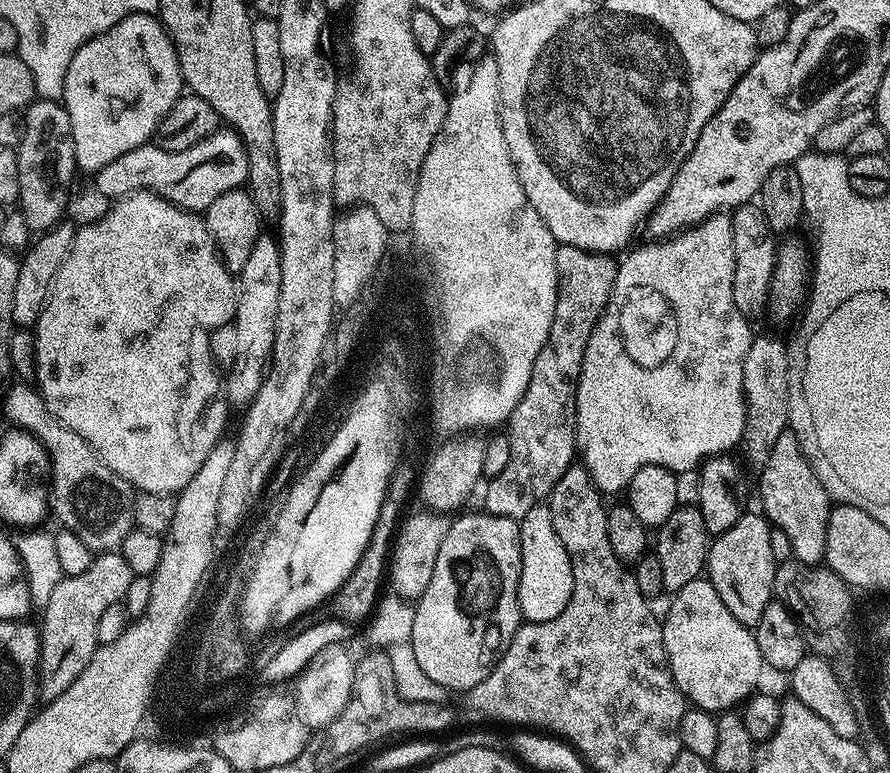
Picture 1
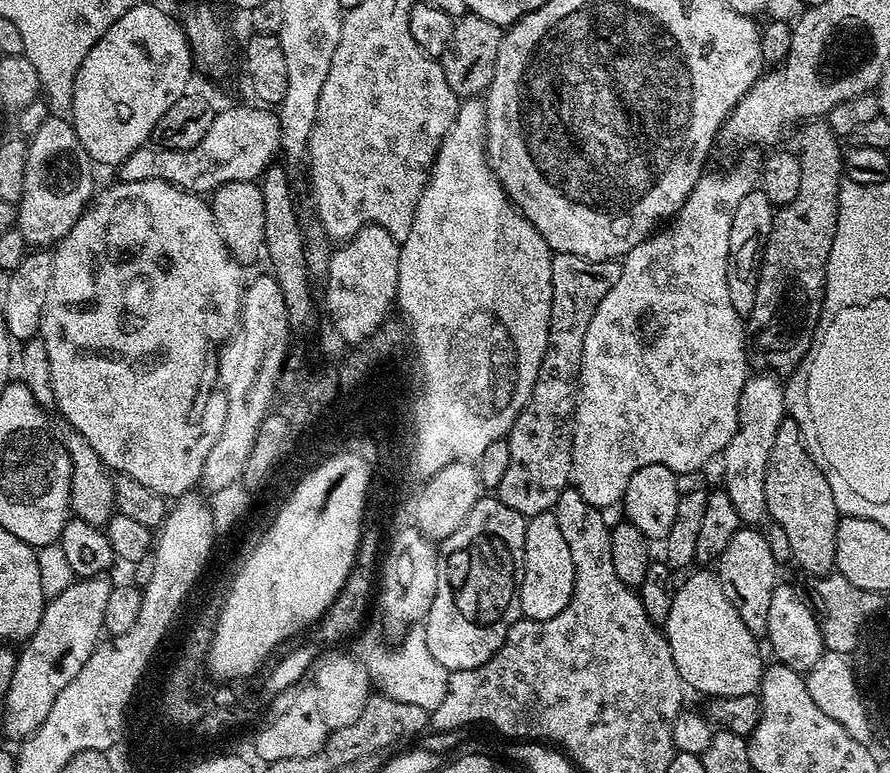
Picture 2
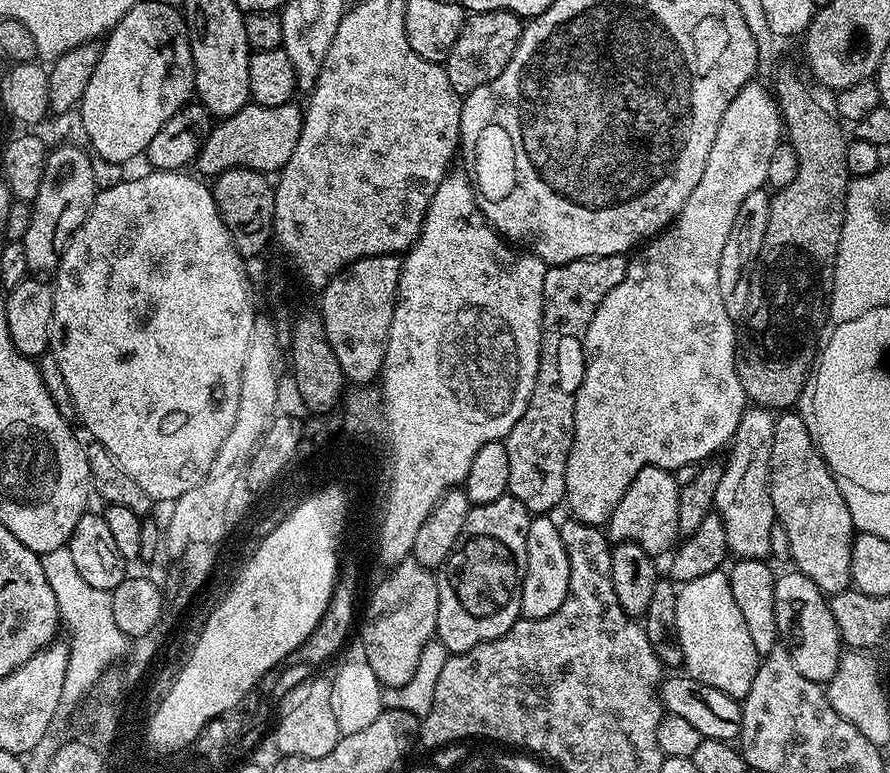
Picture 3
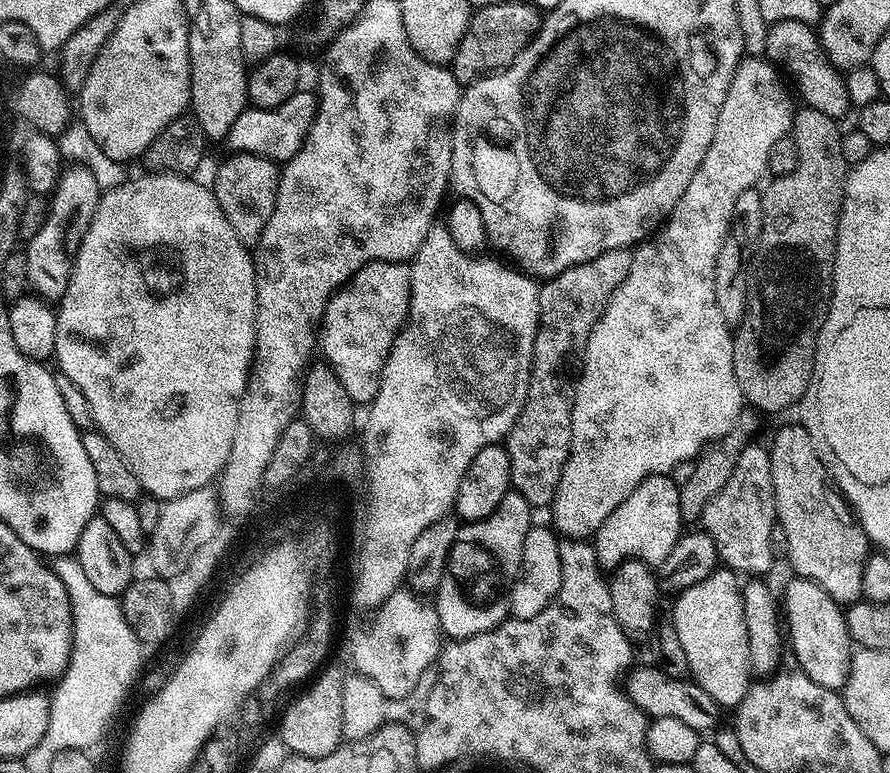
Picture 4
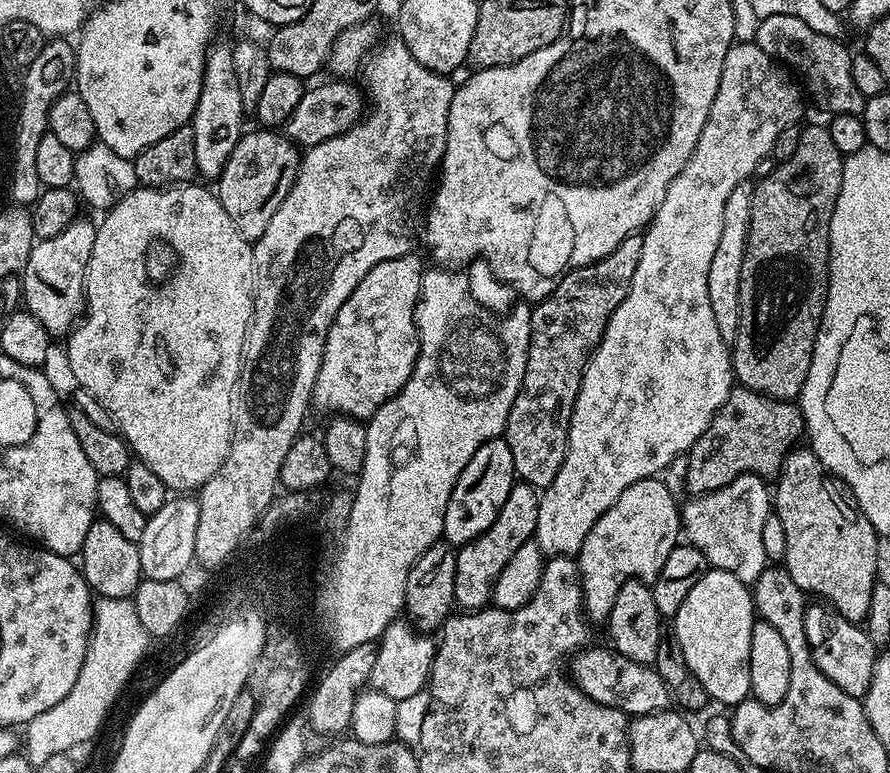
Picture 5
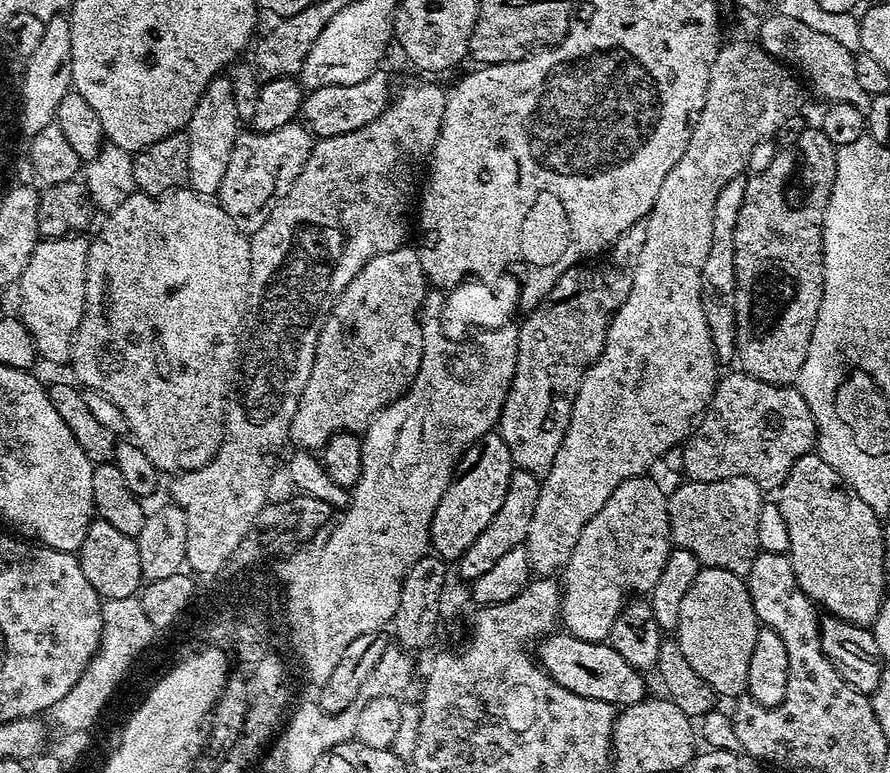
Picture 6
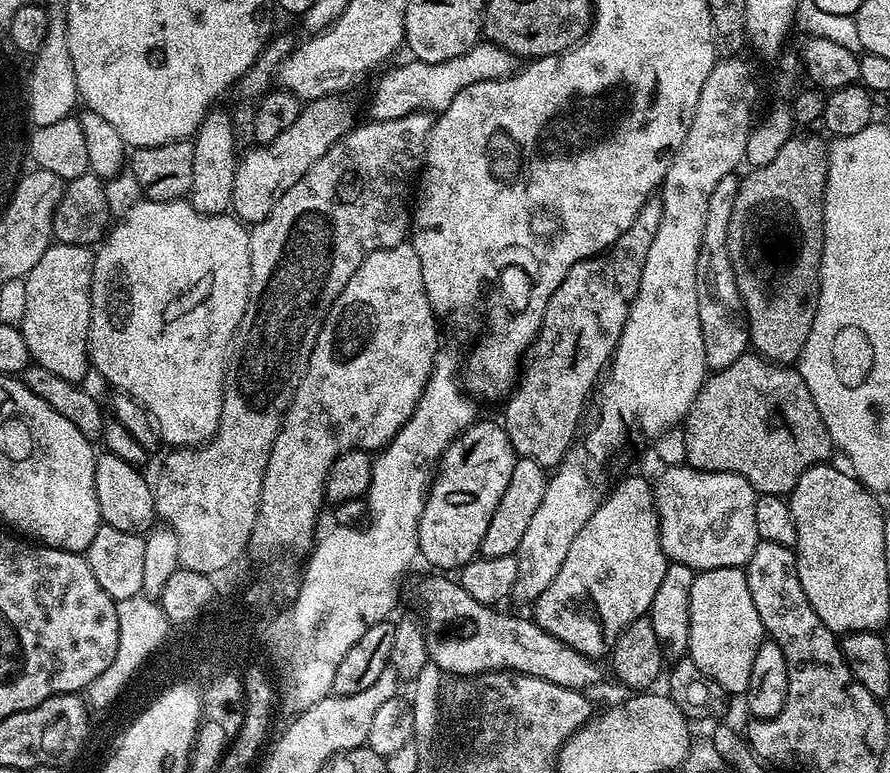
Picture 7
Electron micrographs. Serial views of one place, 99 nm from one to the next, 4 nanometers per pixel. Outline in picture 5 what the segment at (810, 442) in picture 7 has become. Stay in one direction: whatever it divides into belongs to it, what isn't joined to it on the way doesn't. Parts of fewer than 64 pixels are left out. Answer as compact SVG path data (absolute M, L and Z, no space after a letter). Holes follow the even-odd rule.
M743 386L733 387L732 392L726 398L726 402L716 411L716 416L706 426L706 430L694 442L687 451L689 465L683 487L689 488L689 493L703 494L713 492L722 486L726 486L734 478L739 476L763 476L775 478L780 474L780 468L789 452L801 443L800 435L804 432L805 413L790 400L776 400L772 396L764 396L752 388Z

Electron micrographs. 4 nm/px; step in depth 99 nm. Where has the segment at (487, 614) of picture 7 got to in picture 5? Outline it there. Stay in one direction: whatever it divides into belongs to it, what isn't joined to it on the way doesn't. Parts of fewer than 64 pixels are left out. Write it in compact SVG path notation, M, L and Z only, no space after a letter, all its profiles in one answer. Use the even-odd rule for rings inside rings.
M606 646L579 652L571 657L570 679L591 700L617 708L628 716L644 716L650 712L665 711L671 705L671 695L655 667L636 663Z

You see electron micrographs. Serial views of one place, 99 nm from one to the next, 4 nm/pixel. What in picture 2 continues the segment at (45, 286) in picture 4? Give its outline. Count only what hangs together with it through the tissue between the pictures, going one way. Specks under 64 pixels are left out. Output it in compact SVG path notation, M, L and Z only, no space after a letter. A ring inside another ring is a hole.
M49 118L44 125L31 133L27 141L26 178L24 179L24 193L18 205L18 227L22 238L26 238L29 246L36 250L48 250L60 243L66 234L70 234L78 218L84 215L85 208L89 207L93 199L92 168L94 162L86 154L78 134L71 123L64 118Z

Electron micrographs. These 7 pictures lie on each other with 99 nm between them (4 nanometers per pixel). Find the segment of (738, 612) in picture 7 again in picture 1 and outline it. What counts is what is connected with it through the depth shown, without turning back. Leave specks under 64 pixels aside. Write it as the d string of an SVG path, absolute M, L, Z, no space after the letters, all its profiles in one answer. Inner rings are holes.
M698 578L694 582L686 582L671 597L672 605L668 608L668 617L662 620L664 630L664 653L668 655L668 666L680 691L695 707L705 708L713 714L723 713L741 702L747 701L757 691L756 683L760 680L762 661L758 642L753 629L747 628L718 598L718 590L714 590L711 580Z

